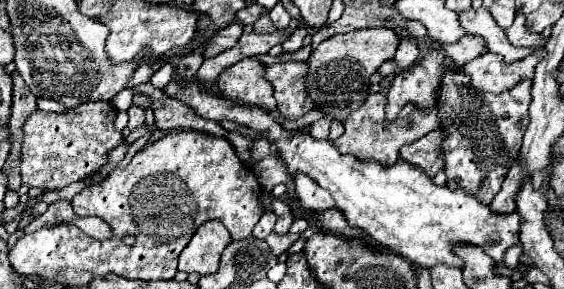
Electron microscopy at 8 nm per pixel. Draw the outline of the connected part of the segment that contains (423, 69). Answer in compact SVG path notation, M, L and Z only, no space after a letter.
M431 50L415 66L401 70L387 92L385 120L393 122L405 104L413 104L421 110L431 110L435 106L435 92L445 70L443 50Z

